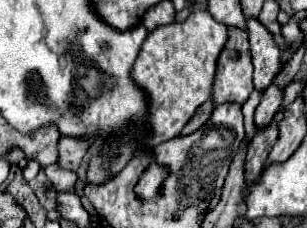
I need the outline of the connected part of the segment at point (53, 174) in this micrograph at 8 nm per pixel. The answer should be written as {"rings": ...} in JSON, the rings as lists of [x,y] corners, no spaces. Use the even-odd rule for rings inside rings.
{"rings":[[[58,164],[47,166],[47,168],[44,169],[48,180],[57,191],[68,192],[69,190],[73,190],[75,192],[75,184],[78,178],[77,174],[55,165]]]}

